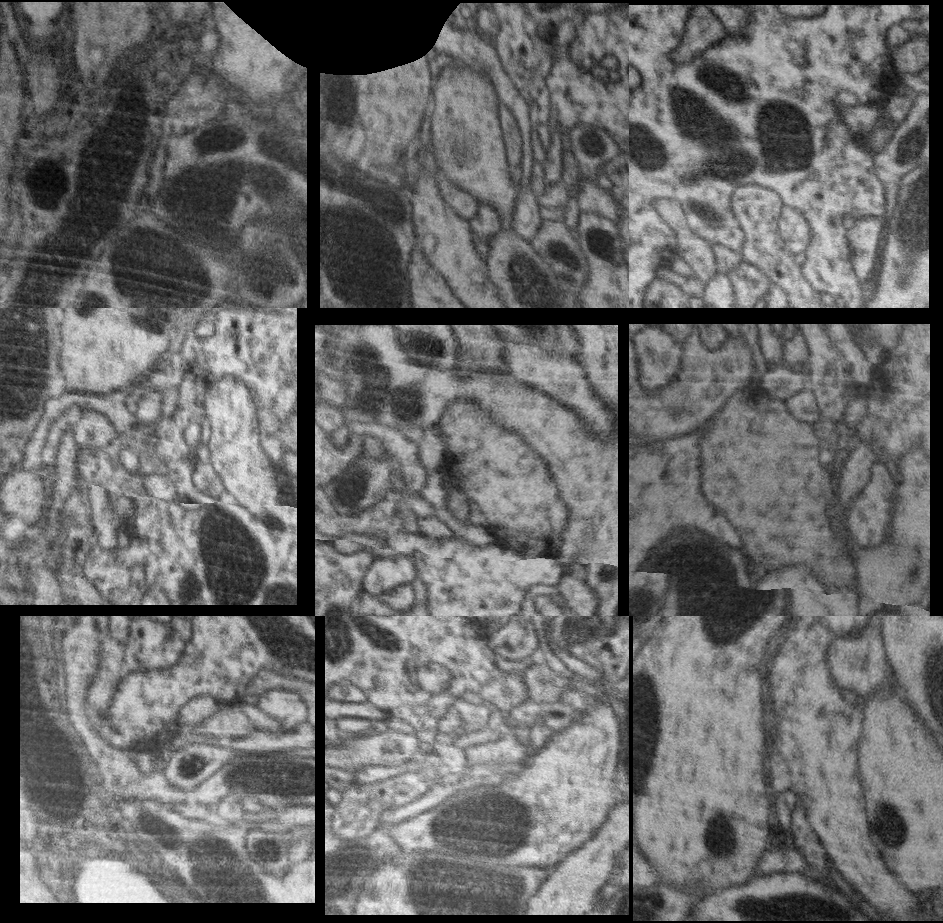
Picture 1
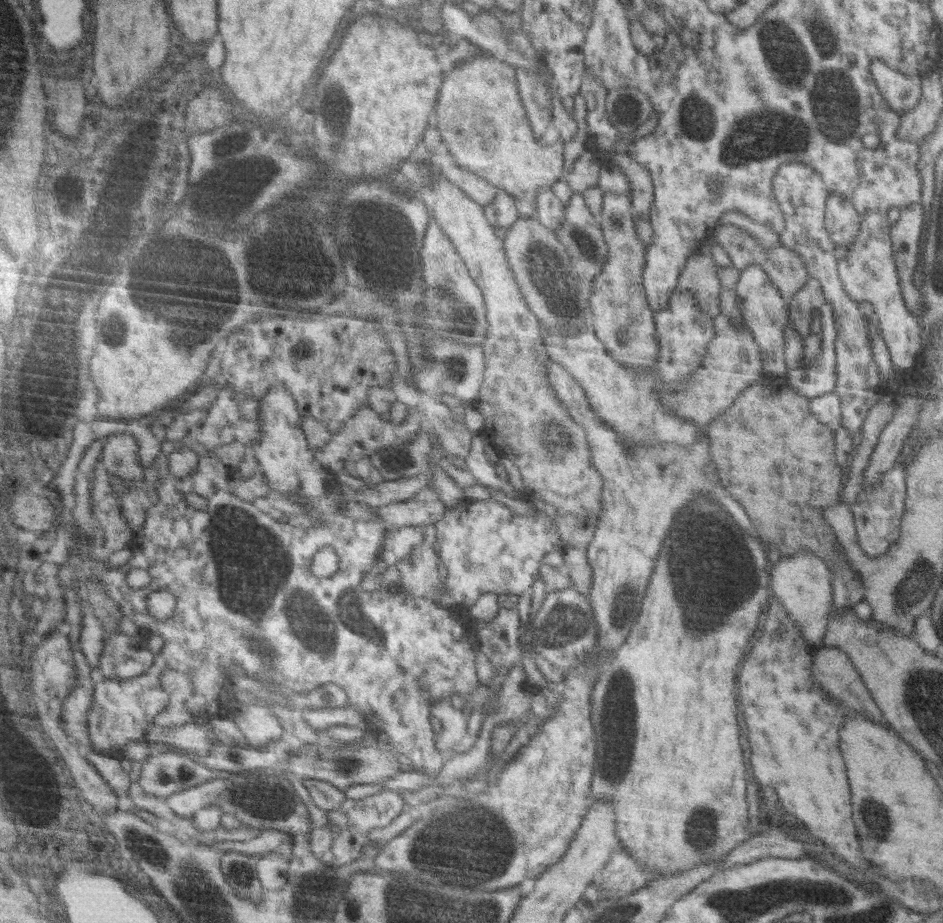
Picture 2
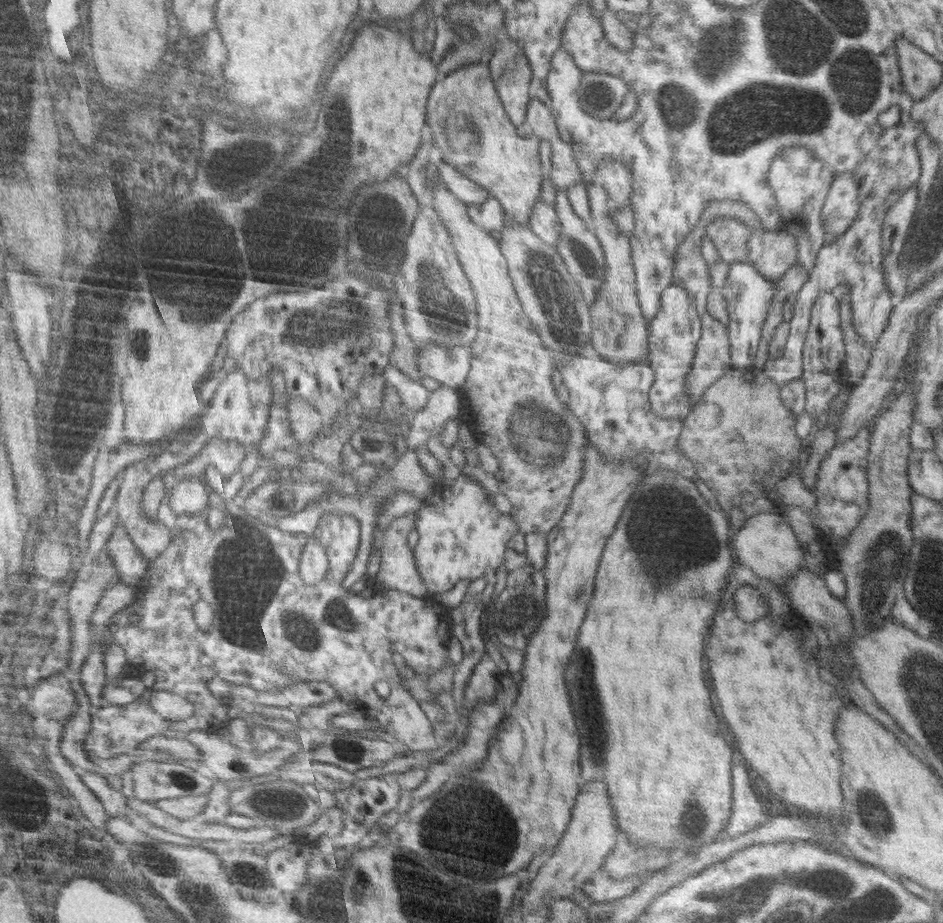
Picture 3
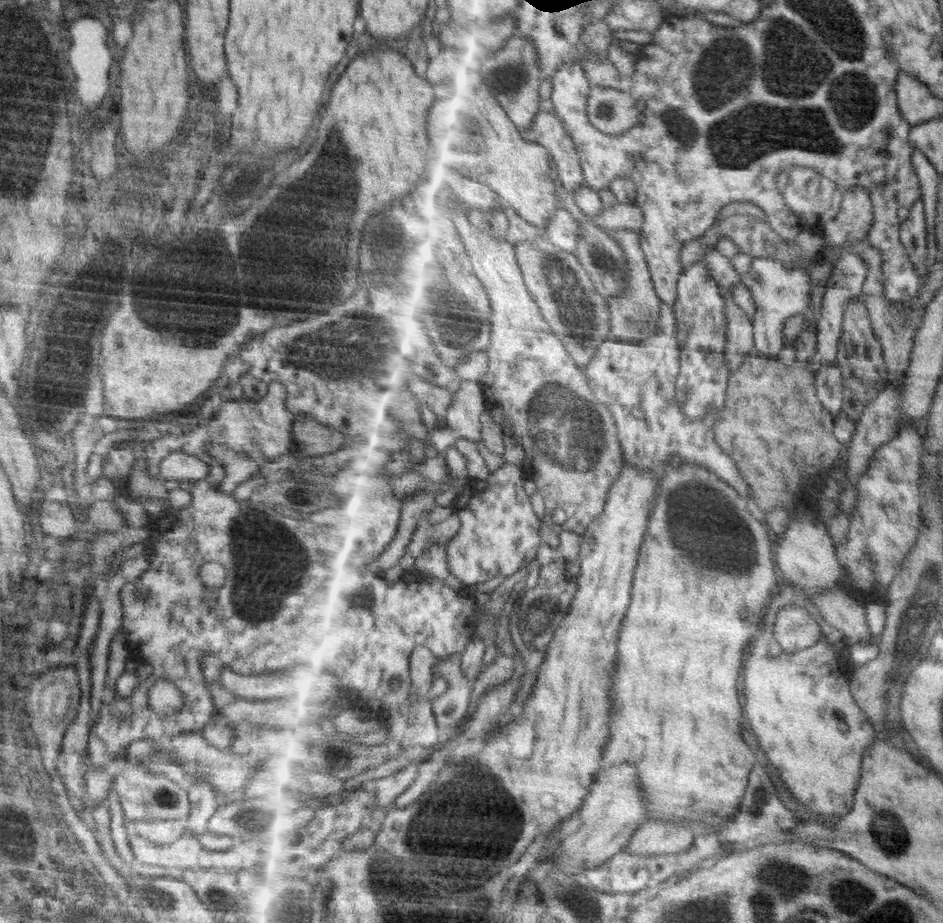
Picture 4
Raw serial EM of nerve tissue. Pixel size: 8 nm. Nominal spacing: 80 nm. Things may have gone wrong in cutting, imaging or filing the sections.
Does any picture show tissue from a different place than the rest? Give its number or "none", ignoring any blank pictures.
none

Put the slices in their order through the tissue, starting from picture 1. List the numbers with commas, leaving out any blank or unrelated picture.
1, 2, 3, 4

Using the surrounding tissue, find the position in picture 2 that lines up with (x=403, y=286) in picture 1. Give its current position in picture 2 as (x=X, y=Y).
(x=423, y=270)

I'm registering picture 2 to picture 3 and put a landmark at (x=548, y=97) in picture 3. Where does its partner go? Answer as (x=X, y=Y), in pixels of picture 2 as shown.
(x=576, y=106)

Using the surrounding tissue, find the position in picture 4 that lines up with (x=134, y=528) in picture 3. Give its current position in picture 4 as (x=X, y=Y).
(x=128, y=489)

